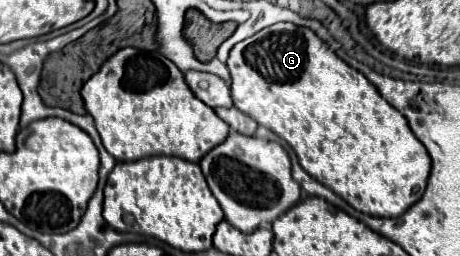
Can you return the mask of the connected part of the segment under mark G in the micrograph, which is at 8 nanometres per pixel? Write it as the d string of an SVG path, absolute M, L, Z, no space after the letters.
M293 23L271 25L237 43L229 53L227 67L231 71L233 105L287 141L297 153L301 167L353 209L373 217L399 217L423 197L431 169L427 149L415 139L399 111L359 71L329 51L311 29Z

